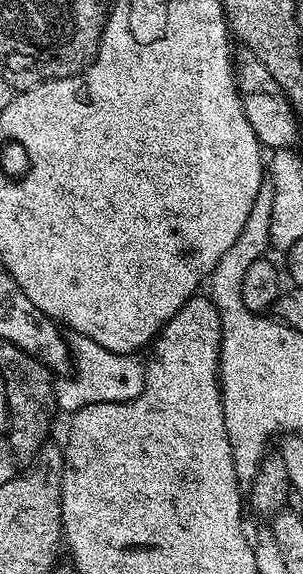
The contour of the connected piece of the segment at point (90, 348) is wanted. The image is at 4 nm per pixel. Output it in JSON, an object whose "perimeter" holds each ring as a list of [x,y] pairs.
{"perimeter":[[[70,333],[68,342],[72,358],[72,375],[63,376],[54,387],[56,403],[63,414],[66,412],[66,415],[73,415],[78,409],[88,407],[89,404],[132,401],[142,394],[146,386],[146,367],[141,356],[132,353],[113,353],[105,349],[102,342],[93,341],[88,339],[88,335],[79,333]]]}

